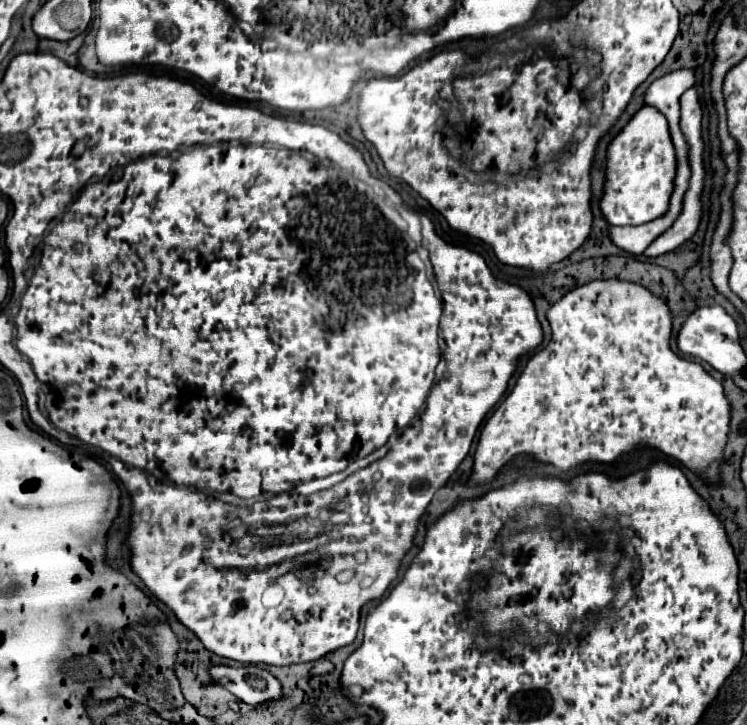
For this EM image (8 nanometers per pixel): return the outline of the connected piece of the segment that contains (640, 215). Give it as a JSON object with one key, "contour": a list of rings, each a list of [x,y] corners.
{"contour":[[[643,107],[625,129],[611,141],[607,151],[607,183],[599,203],[611,225],[643,225],[663,217],[669,211],[669,199],[675,187],[677,157],[669,135],[667,119],[655,107]]]}

